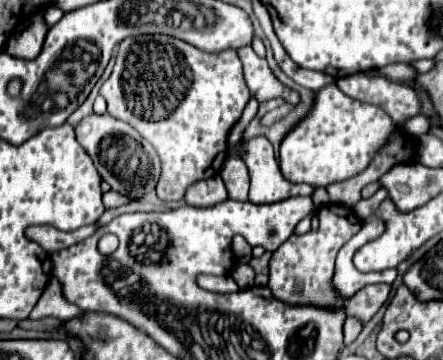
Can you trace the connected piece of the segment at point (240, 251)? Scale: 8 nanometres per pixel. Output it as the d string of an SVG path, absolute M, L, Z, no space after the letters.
M235 235L233 237L232 249L240 262L248 262L252 258L252 247L241 235Z

